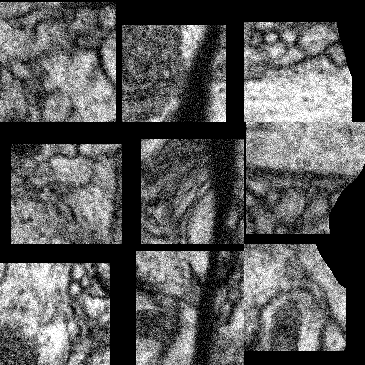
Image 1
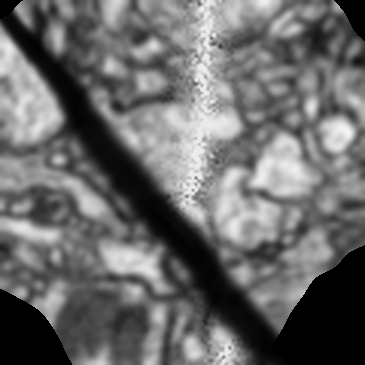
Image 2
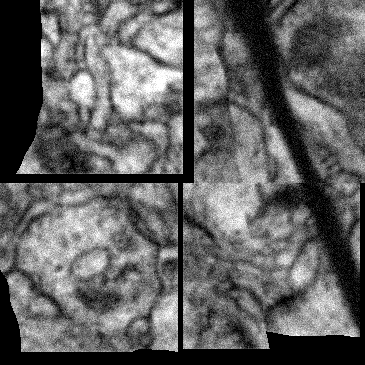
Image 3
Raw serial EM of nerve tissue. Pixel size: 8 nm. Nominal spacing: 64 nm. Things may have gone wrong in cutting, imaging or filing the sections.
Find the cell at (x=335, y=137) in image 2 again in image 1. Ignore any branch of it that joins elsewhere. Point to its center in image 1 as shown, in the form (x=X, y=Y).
(x=71, y=172)

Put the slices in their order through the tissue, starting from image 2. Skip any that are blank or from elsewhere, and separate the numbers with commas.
2, 3, 1

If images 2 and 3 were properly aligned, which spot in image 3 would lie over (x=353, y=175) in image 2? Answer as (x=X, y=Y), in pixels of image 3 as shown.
(x=83, y=38)

